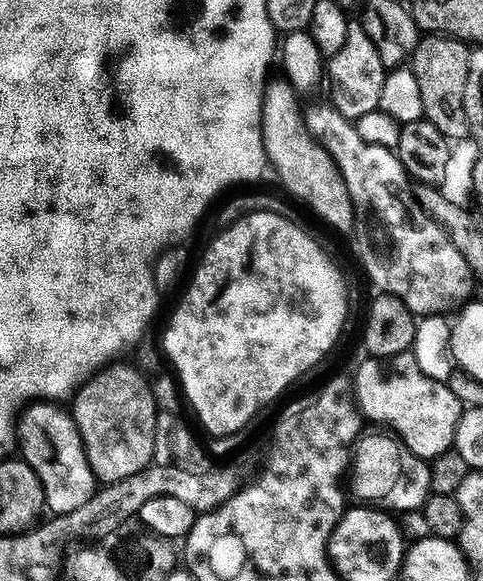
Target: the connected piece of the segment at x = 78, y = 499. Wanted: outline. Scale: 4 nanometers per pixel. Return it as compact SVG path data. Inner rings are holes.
M48 400L28 406L18 421L16 439L22 461L27 462L36 476L40 476L46 510L54 516L76 512L76 508L88 504L96 489L96 479L88 464L88 456L84 452L73 413L69 409L61 410L58 406L61 405Z

